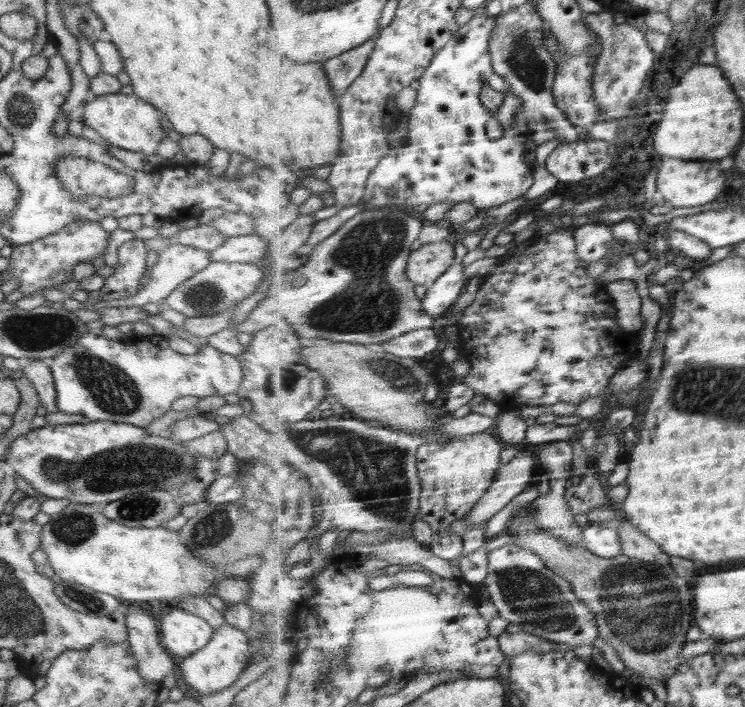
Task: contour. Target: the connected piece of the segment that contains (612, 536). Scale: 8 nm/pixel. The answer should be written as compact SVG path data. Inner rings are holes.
M591 523L584 530L585 544L594 554L604 558L616 558L623 554L623 538L619 529Z

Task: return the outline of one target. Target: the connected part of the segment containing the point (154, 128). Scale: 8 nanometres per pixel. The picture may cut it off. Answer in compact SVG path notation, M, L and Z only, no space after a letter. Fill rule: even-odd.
M123 93L90 95L84 103L85 112L81 121L84 125L94 128L107 145L142 152L142 154L157 154L158 146L166 138L166 132L160 125L160 112L152 103L139 96Z

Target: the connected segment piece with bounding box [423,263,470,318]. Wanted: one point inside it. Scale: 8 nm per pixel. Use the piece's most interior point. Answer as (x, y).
(445, 292)

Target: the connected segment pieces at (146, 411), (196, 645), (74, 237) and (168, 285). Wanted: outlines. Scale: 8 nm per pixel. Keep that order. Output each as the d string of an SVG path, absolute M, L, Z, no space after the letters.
M90 332L82 335L76 345L68 346L50 358L58 410L82 415L88 421L132 424L146 429L148 424L170 410L178 398L194 396L202 399L238 393L242 366L236 357L209 345L200 346L197 354L186 356L172 350L168 341L168 338L152 333L144 338L119 341Z
M180 608L158 616L160 642L177 661L208 644L215 631L206 621Z
M69 222L54 234L28 244L13 246L8 268L1 272L2 283L8 278L16 278L20 282L20 292L23 296L28 296L49 286L70 282L74 279L75 266L79 262L90 262L98 256L103 256L109 240L110 233L102 229L99 222Z
M172 242L165 249L158 252L156 263L151 269L151 275L148 283L143 289L140 289L135 295L123 299L114 299L102 302L102 306L118 307L142 307L148 303L159 304L179 285L188 278L192 278L197 272L204 270L210 263L210 252L200 250L194 247L187 247L176 242Z

